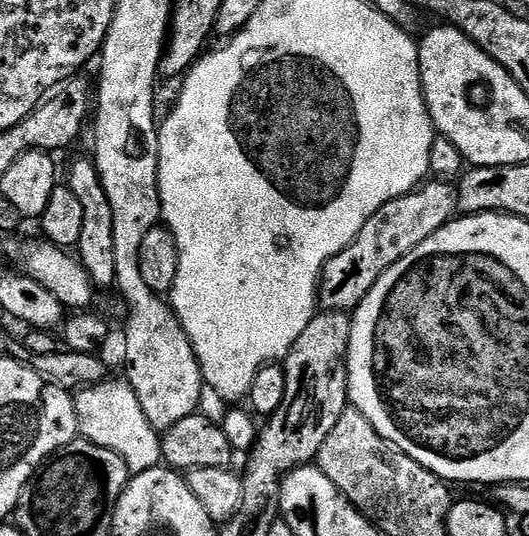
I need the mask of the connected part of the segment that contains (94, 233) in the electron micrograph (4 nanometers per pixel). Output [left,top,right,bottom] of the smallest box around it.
[65,157,116,287]

